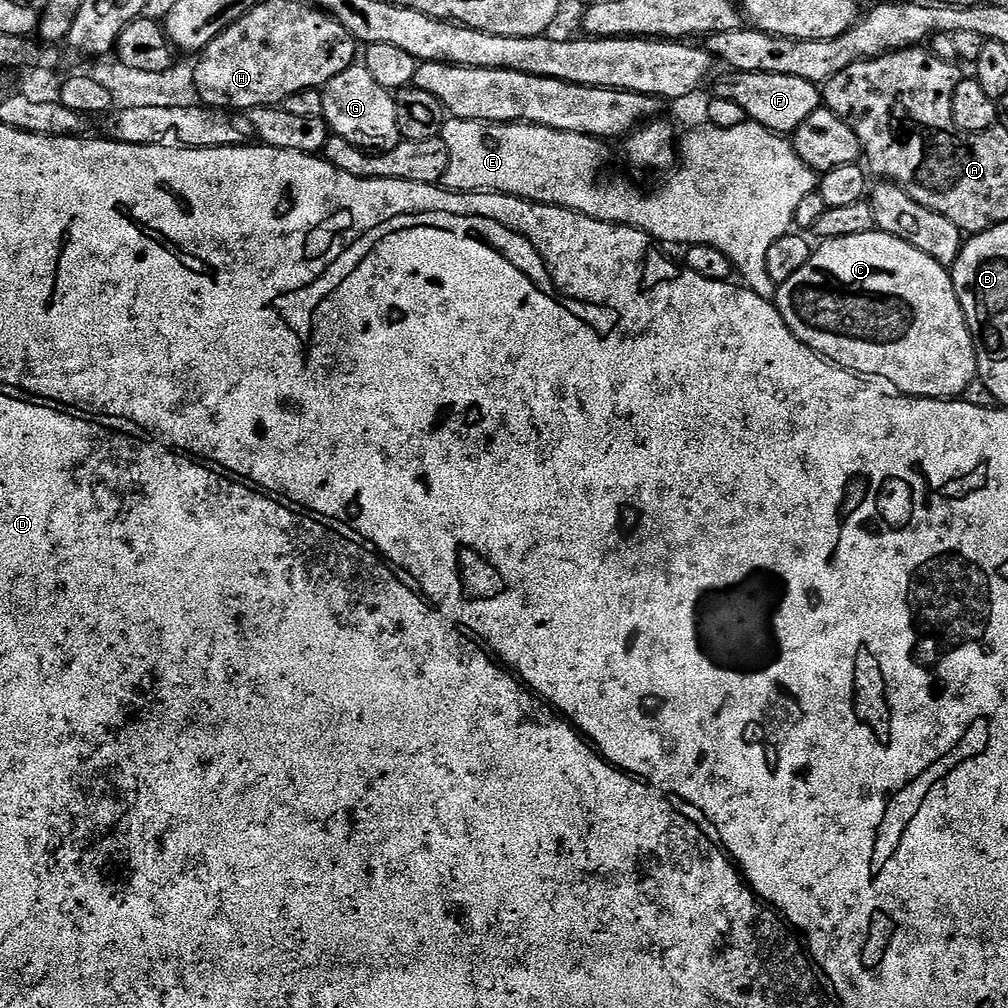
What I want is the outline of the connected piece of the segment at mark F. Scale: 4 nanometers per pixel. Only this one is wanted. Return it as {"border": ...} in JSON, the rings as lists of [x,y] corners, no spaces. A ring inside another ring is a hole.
{"border":[[[725,71],[725,76],[716,84],[716,96],[730,98],[738,102],[742,110],[748,112],[751,123],[761,124],[777,134],[791,134],[822,106],[821,89],[806,78],[794,78],[790,74],[770,74],[769,72]]]}

